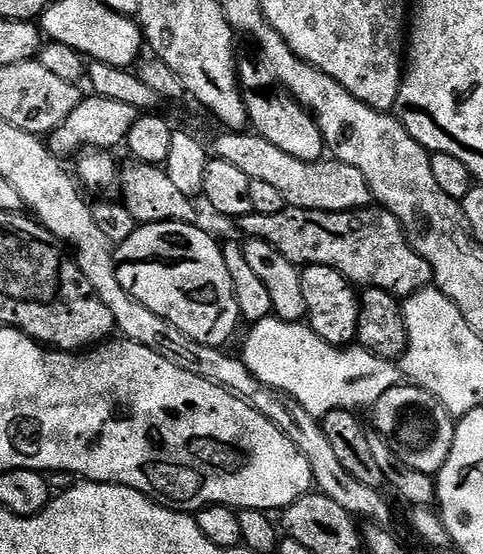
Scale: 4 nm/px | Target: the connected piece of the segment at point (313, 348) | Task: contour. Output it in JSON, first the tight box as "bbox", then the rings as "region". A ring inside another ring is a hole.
{"bbox":[240,314,387,418],"region":[[[273,314],[251,328],[240,351],[241,360],[261,384],[296,398],[308,414],[321,418],[341,408],[369,409],[386,392],[387,361],[367,348],[329,344],[311,330],[309,323],[293,324]]]}

